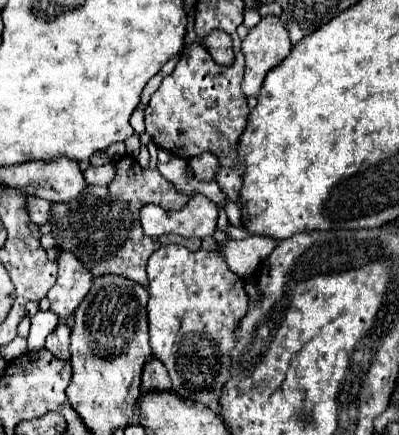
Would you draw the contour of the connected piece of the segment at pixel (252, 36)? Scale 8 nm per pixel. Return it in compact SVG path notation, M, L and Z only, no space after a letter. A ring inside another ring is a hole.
M262 18L242 40L242 52L246 58L242 92L246 96L256 96L268 70L278 66L290 54L290 50L292 46L280 18Z

